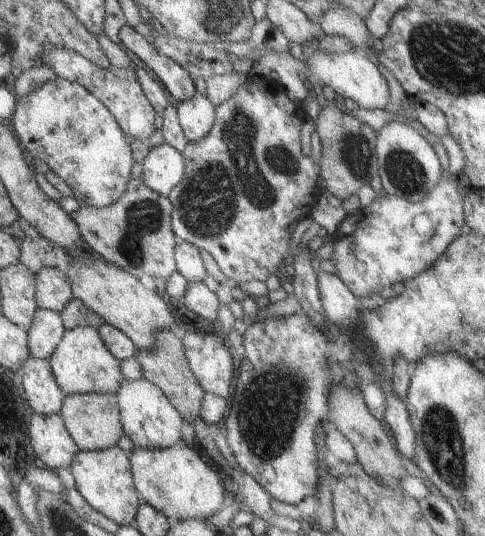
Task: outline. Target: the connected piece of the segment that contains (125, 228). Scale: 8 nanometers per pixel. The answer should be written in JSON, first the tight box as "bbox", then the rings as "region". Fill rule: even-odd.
{"bbox":[70,178,178,279],"region":[[[131,178],[116,202],[105,207],[80,204],[70,216],[78,224],[83,245],[91,253],[101,255],[136,278],[149,275],[167,279],[177,272],[174,247],[178,243],[172,228],[171,209],[168,197],[149,189],[141,178]]]}

